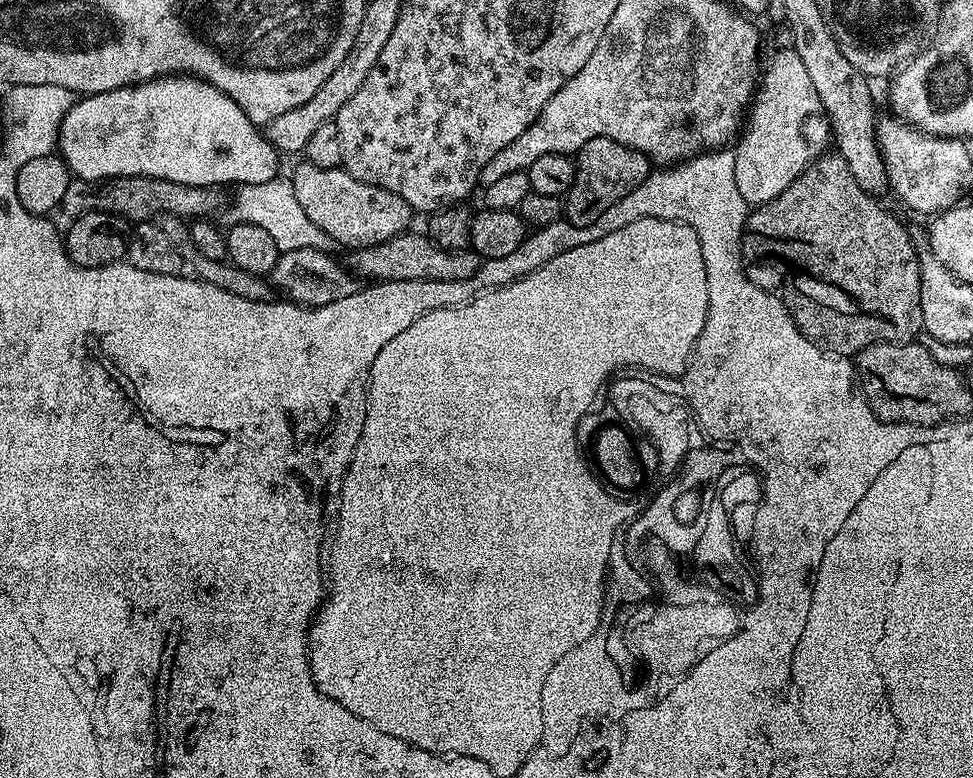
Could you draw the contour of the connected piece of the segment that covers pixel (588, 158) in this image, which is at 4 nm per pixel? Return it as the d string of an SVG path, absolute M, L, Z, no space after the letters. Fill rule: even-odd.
M590 138L574 156L576 173L568 195L562 204L563 215L574 226L592 224L602 214L606 214L630 190L642 186L650 171L650 161L646 154L634 150L630 146L622 146L622 142L614 142L610 138Z

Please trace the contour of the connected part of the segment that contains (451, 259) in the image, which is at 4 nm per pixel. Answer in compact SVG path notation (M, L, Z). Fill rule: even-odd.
M409 230L390 238L386 242L378 242L378 246L354 248L347 253L346 267L353 276L368 282L385 280L429 280L430 282L458 282L478 274L482 257L472 251L471 247L462 250L446 250L438 246L431 236Z

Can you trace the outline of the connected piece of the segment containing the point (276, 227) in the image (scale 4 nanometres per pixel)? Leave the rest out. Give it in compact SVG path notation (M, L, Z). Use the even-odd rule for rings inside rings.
M277 176L268 182L241 185L235 192L237 194L230 210L230 220L233 223L261 227L274 238L274 244L278 246L281 252L308 248L322 250L328 255L338 256L343 253L343 244L327 234L326 230L319 229L314 222L306 217L306 212L299 205L298 198L294 195L291 179Z

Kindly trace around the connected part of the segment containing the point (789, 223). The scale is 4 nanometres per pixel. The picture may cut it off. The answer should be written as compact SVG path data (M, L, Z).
M832 150L819 156L817 160L808 165L808 169L802 173L778 198L770 202L753 207L748 213L748 221L744 223L744 238L742 252L745 257L753 256L756 260L769 260L780 267L780 276L784 279L784 292L782 299L792 316L792 321L800 327L800 333L807 340L812 340L821 348L846 357L861 352L871 344L902 344L912 342L919 337L924 323L922 322L922 298L920 297L920 257L917 245L912 242L911 231L892 212L887 212L879 204L877 197L871 192L862 190L858 182L854 182L854 174L850 174L850 166L846 166L846 158L840 156L839 151Z

